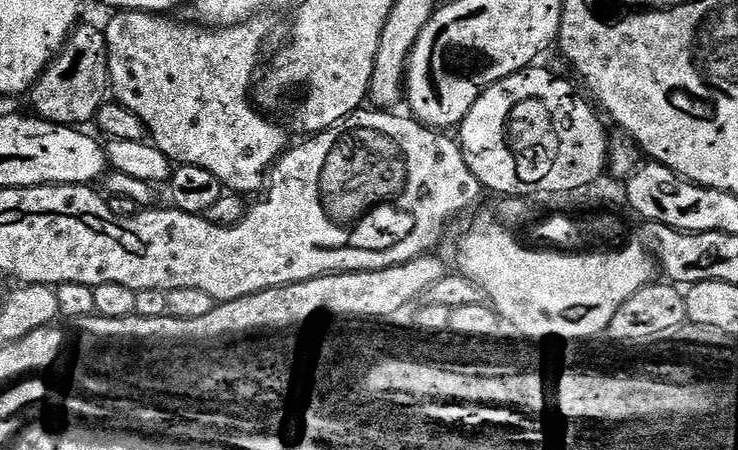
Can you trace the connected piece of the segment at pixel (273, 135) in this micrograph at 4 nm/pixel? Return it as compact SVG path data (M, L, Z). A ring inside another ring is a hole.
M119 12L115 13L113 17L107 26L104 26L104 33L107 38L109 85L115 101L126 106L127 109L134 110L134 114L138 114L138 118L142 118L151 143L155 144L158 150L162 150L162 154L166 154L169 160L177 165L188 164L202 167L203 170L214 174L225 189L237 194L258 191L264 184L264 175L267 174L268 167L283 154L284 147L287 146L288 139L290 139L289 133L281 125L273 122L256 107L253 97L250 95L258 76L258 69L261 67L260 51L263 50L264 39L268 36L268 28L263 24L263 19L245 20L244 23L230 25L229 28L205 28L191 22L175 24L172 18L155 12Z

